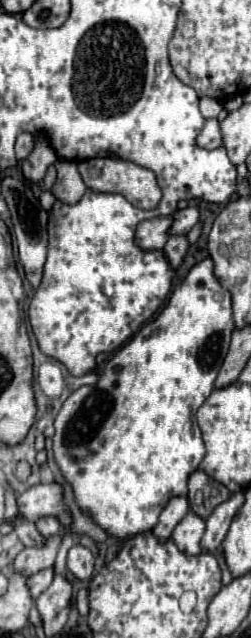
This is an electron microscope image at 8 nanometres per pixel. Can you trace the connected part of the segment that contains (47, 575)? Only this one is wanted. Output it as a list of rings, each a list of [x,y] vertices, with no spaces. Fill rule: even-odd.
[[[53,568],[41,570],[39,574],[33,574],[33,576],[27,578],[27,582],[29,582],[29,592],[33,594],[33,600],[37,600],[37,596],[49,586],[51,580],[53,580]]]

